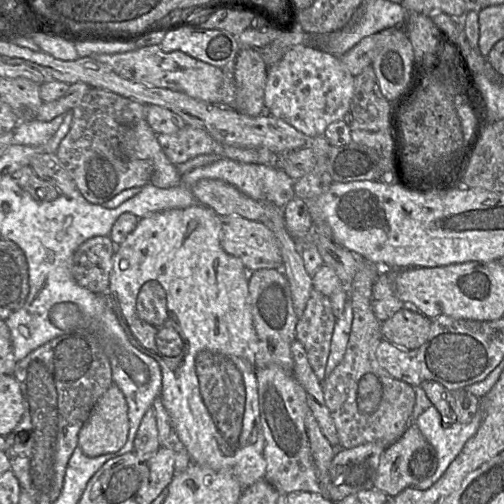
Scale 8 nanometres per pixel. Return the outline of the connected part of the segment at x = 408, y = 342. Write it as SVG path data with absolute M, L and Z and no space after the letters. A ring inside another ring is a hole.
M403 307L381 323L383 338L401 349L414 350L423 345L430 333L432 320L417 309Z

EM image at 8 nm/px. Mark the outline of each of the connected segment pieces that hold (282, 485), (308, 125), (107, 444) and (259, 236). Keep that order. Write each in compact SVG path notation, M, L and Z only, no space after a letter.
M279 366L256 369L258 385L261 428L265 439L263 455L266 460L264 480L273 485L279 493L313 492L329 498L329 468L335 455L335 449L321 431L306 399L304 388L294 377Z
M311 45L294 46L279 62L267 69L265 112L314 139L324 135L331 123L347 116L354 93L354 78L340 57Z
M112 384L93 407L78 435L78 446L89 457L120 450L129 434L128 406L124 394Z
M239 215L221 216L221 246L239 258L248 272L260 269L282 270L279 242L264 224Z

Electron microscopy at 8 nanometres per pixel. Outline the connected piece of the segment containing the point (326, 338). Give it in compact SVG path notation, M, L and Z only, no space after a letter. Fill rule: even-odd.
M313 289L302 316L298 318L295 332L321 382L326 378L325 368L335 323L330 297Z

